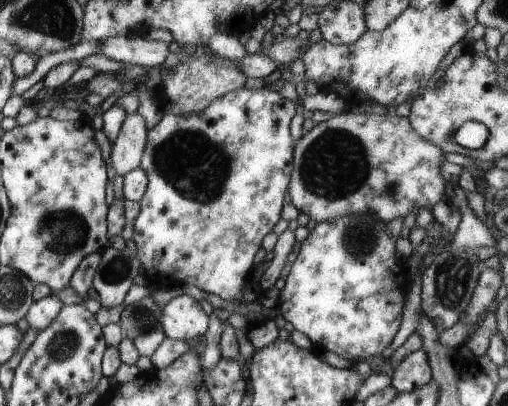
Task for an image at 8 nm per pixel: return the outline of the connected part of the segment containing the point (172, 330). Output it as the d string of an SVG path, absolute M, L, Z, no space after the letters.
M189 295L171 298L160 310L160 324L167 338L192 343L207 329L208 315L199 302Z

